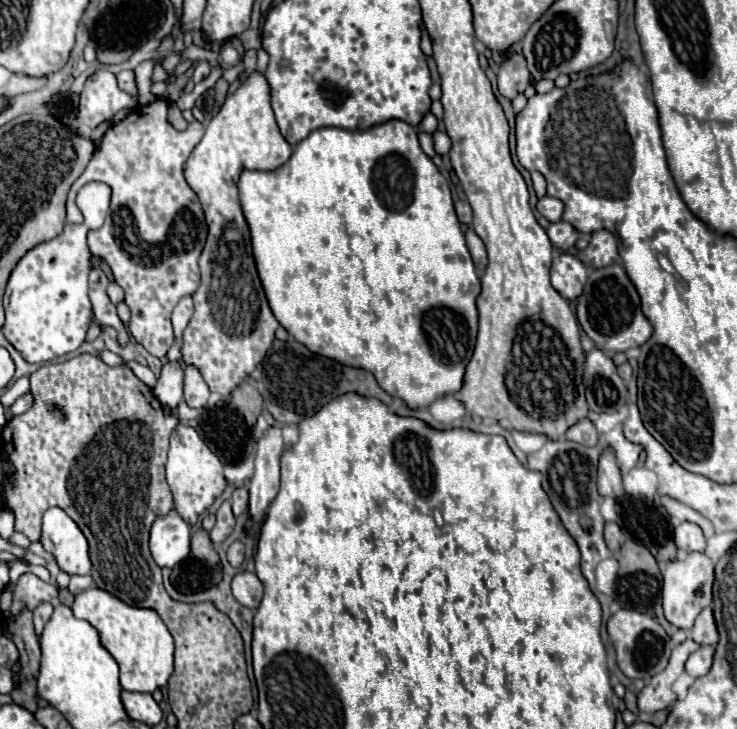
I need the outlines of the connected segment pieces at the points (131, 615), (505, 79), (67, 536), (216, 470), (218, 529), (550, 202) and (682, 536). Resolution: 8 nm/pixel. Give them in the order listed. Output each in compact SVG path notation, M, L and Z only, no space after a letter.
M91 586L75 596L73 614L91 622L99 630L103 646L119 664L119 680L125 690L151 694L167 684L174 670L174 640L155 610L129 606L107 590Z
M515 52L507 54L503 58L501 70L499 70L497 76L499 76L499 92L507 98L515 98L531 82L531 74L529 74L525 56L515 54Z
M49 508L43 516L43 546L57 558L57 564L67 574L89 574L89 542L79 526L61 508Z
M177 424L177 428L171 434L171 448L169 448L169 460L167 460L167 484L173 492L175 510L187 524L195 524L209 506L223 494L227 482L223 478L223 464L219 458L209 450L209 446L199 438L195 428L187 424Z
M223 502L223 506L217 510L217 522L213 530L209 532L209 538L213 544L221 544L235 528L235 516L231 512L231 502Z
M539 198L535 204L537 212L541 212L541 216L545 216L549 222L559 222L561 214L563 214L563 202L557 198Z
M683 522L675 528L675 544L685 552L703 552L705 550L705 536L697 524Z

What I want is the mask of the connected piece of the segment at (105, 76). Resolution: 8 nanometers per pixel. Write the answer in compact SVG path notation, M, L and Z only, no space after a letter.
M99 70L87 78L85 88L81 92L79 122L89 128L95 128L115 116L119 110L135 106L137 104L131 100L131 96L117 86L115 74Z

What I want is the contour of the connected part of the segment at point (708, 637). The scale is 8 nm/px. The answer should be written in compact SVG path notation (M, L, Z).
M711 608L701 610L701 614L695 618L691 638L703 646L715 646L717 644L719 636L717 636L717 628L715 628L715 622L711 616Z

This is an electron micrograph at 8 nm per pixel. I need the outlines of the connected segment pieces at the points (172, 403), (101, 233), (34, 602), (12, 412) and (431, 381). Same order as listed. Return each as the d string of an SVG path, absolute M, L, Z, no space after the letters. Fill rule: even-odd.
M165 362L157 386L153 388L157 400L169 408L175 408L183 400L183 368L179 362Z
M159 98L147 106L137 106L125 120L113 124L105 132L101 148L91 158L85 172L71 186L65 204L67 222L79 224L83 220L75 204L79 188L93 180L111 186L111 212L101 230L89 232L89 248L93 256L99 256L109 264L115 282L125 290L125 304L131 310L129 332L157 358L167 354L173 340L173 306L179 298L191 296L199 286L197 260L207 240L201 202L183 178L185 162L201 140L203 126L197 122L179 132L169 124L167 108L169 102Z
M21 574L13 588L13 604L9 608L11 618L17 618L23 610L35 610L43 602L51 602L57 596L57 586L43 582L35 574Z
M27 392L27 394L19 396L19 398L15 400L15 404L5 412L5 414L7 414L7 420L9 420L9 418L13 418L13 416L17 416L17 414L27 412L31 406L33 406L33 394L31 394L31 392Z
M389 120L369 130L343 130L343 128L317 128L305 140L301 140L291 158L275 170L243 170L241 172L241 208L251 232L251 246L257 264L257 272L271 304L271 310L279 324L301 344L311 348L311 352L339 360L341 364L351 364L355 368L365 368L375 374L379 386L391 394L403 398L411 408L425 408L433 400L453 394L463 384L463 372L477 338L477 294L479 278L471 262L471 254L465 244L465 234L453 210L451 190L447 180L433 164L433 160L419 148L417 130L407 122Z

